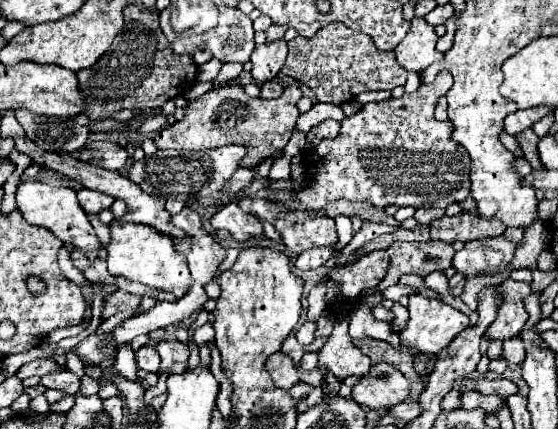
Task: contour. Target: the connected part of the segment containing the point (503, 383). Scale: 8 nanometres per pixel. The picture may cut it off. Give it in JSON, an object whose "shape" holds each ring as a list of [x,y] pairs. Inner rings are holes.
{"shape":[[[498,378],[498,380],[480,380],[476,386],[480,392],[484,394],[498,394],[502,398],[508,398],[512,394],[518,392],[518,386],[512,380],[506,378]]]}

